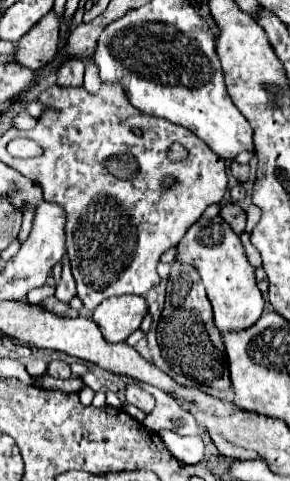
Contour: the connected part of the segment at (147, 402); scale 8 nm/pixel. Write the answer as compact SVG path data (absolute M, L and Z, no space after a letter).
M136 385L126 387L126 401L136 405L138 409L142 409L144 413L150 413L154 409L154 405L156 405L156 399L150 393L146 393L144 389L136 387Z

